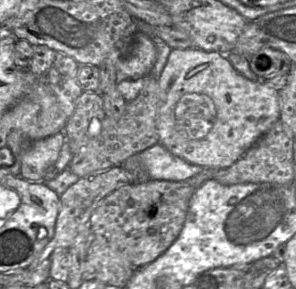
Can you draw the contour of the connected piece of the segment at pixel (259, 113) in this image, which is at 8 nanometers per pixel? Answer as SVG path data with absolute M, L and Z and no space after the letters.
M199 48L172 49L165 68L159 79L159 111L157 115L157 132L159 144L163 145L175 156L202 167L228 168L238 161L272 126L280 119L279 91L262 80L249 80L240 74L227 59L227 56L216 51L205 51Z

